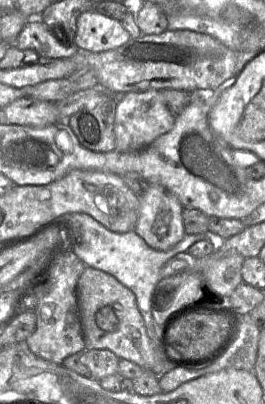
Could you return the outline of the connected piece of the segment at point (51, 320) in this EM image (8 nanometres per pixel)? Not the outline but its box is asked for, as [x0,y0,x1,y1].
[25,250,86,365]

